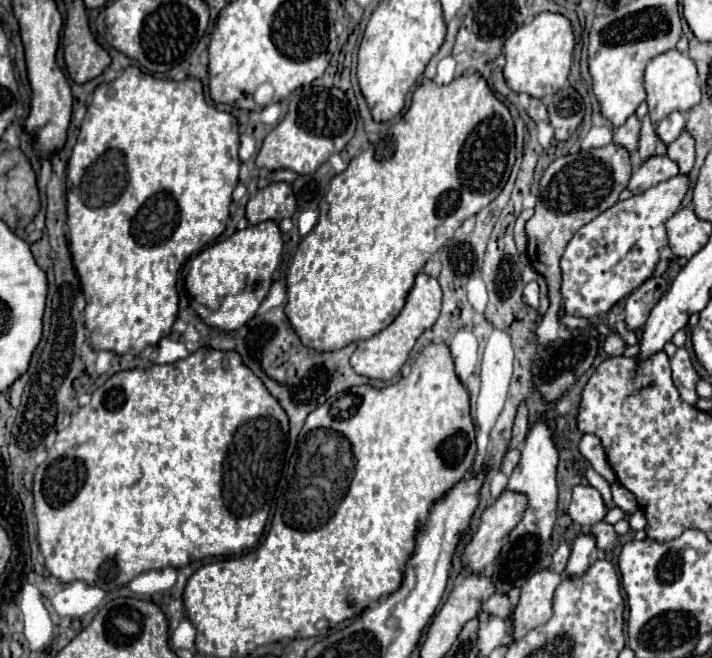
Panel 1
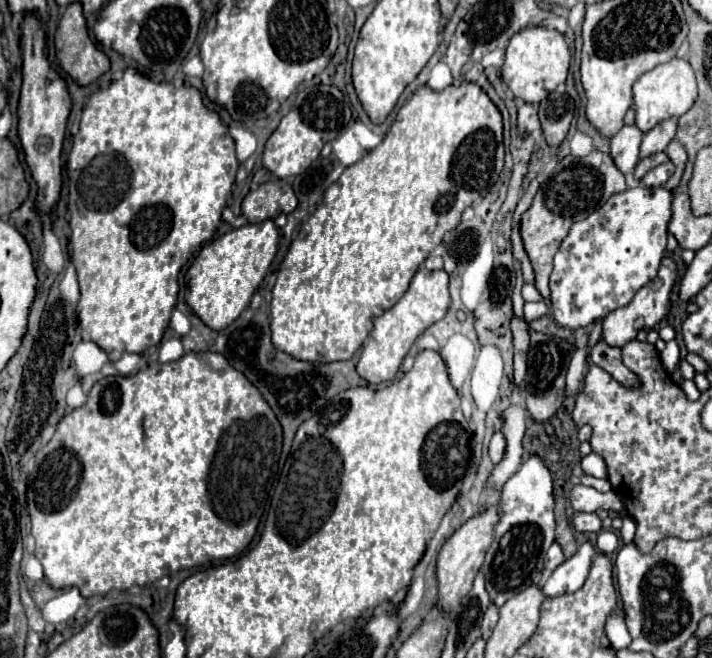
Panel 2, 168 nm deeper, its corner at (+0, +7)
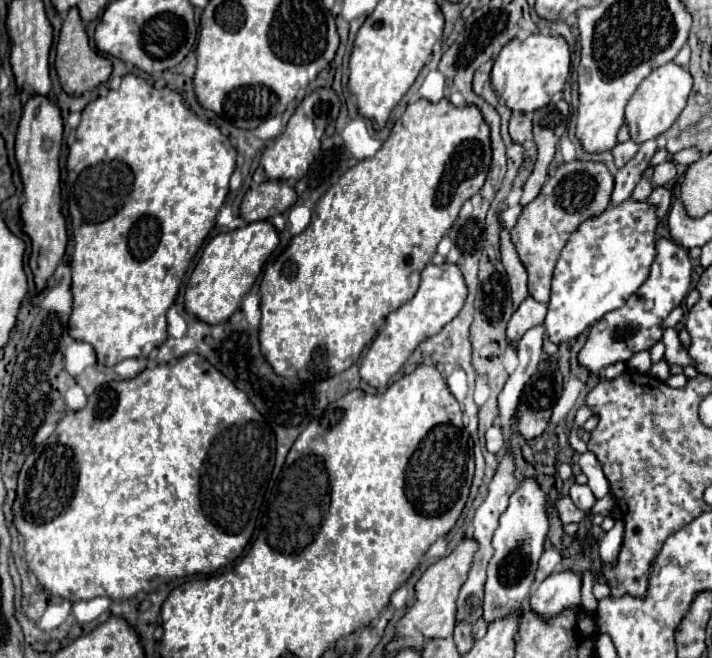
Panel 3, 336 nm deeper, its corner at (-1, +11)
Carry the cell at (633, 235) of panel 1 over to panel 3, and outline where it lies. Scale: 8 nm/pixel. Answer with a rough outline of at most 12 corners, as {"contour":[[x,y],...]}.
{"contour":[[609,205],[571,233],[545,329],[621,309],[657,255],[655,205]]}

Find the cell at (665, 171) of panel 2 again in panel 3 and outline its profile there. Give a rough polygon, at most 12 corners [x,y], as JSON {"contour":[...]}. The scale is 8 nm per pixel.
{"contour":[[675,163],[655,167],[651,183],[667,185],[677,177]]}

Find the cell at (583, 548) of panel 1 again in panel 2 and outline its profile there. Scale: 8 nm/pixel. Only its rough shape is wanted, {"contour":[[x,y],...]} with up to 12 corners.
{"contour":[[580,545],[542,587],[544,597],[578,591],[594,547]]}

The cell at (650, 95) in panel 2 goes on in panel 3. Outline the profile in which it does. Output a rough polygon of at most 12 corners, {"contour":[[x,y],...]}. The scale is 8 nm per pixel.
{"contour":[[673,61],[653,69],[625,107],[635,143],[677,121],[691,73]]}

